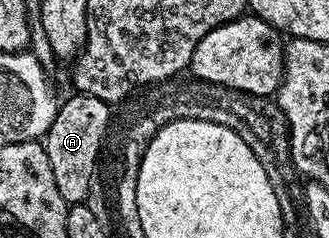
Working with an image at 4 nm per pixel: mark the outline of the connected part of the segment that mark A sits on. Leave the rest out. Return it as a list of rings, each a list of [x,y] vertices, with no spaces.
[[[73,94],[70,100],[62,99],[60,101],[55,118],[44,134],[45,153],[47,154],[47,162],[51,162],[51,175],[55,177],[55,187],[59,189],[59,194],[63,194],[63,198],[68,205],[85,203],[93,158],[96,155],[102,129],[105,128],[106,111],[109,107],[110,105],[106,104],[105,101],[94,96]]]

